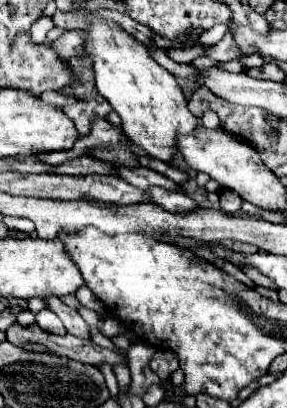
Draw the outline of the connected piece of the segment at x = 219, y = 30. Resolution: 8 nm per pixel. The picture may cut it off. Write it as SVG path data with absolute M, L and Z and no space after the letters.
M217 24L205 31L199 37L199 41L202 45L210 47L219 42L227 32L226 24Z

